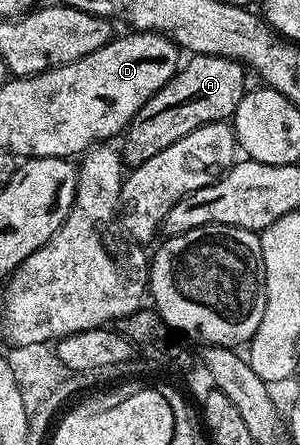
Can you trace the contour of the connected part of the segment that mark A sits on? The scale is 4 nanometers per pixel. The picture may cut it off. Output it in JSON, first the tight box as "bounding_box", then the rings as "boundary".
{"bounding_box":[120,54,248,169],"boundary":[[[191,54],[187,59],[190,60],[179,66],[175,75],[142,106],[126,128],[120,154],[127,168],[133,169],[148,161],[148,157],[156,157],[156,153],[168,149],[168,145],[180,141],[180,137],[188,137],[188,133],[200,129],[200,125],[229,120],[240,105],[248,90],[248,71],[243,64],[219,55]]]}

